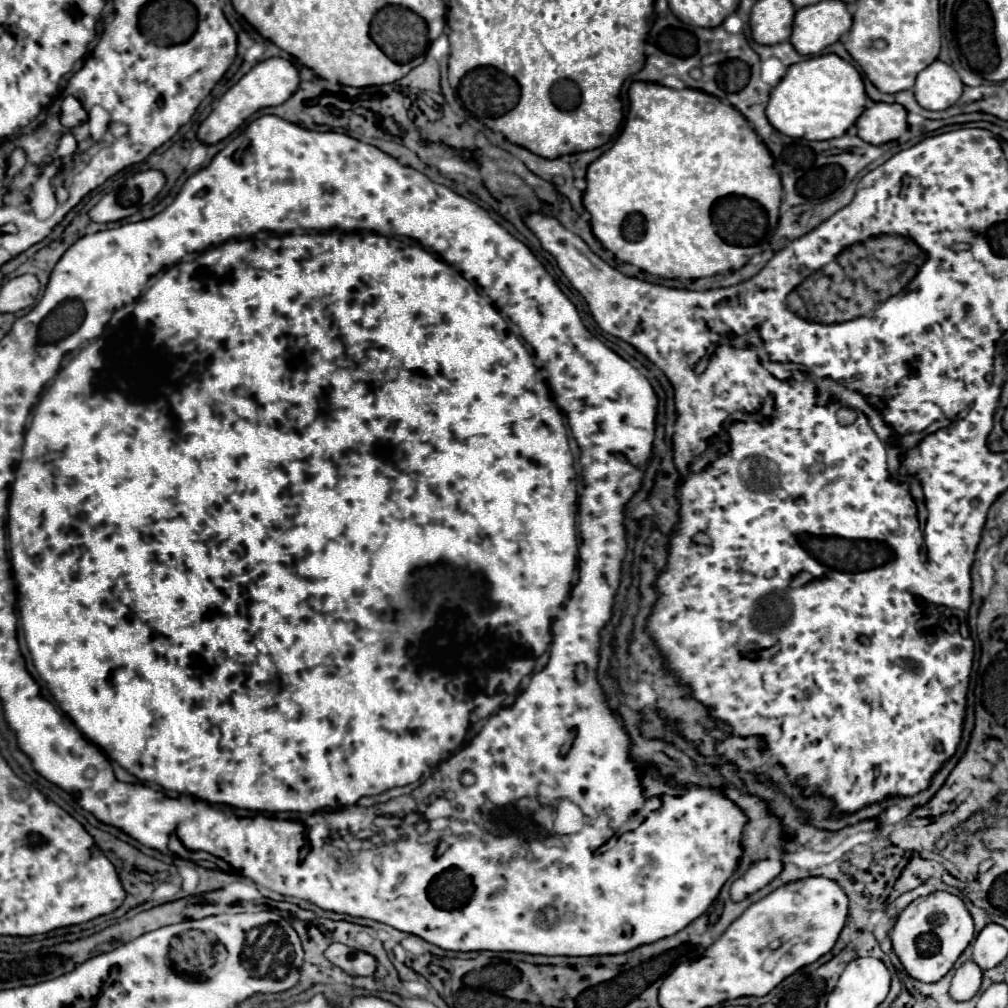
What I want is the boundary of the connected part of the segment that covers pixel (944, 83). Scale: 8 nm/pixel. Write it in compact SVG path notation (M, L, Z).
M933 61L925 67L913 85L913 95L923 109L943 111L957 103L963 93L963 81L957 77L955 69L943 61Z

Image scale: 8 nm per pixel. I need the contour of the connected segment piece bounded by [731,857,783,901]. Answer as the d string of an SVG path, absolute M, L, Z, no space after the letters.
M773 857L773 859L761 859L757 861L741 879L737 879L731 885L731 897L735 901L745 899L747 895L755 893L757 889L765 887L771 879L775 879L781 873L781 859Z

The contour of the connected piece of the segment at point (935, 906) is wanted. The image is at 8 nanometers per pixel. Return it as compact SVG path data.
M935 891L931 895L915 899L907 905L895 923L893 929L893 949L903 963L905 971L923 983L935 983L955 965L959 955L975 937L973 917L967 911L965 903L947 891Z

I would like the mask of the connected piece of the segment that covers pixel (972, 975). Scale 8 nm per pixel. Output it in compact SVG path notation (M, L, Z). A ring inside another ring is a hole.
M965 961L953 975L951 991L949 991L951 997L957 1001L971 999L981 987L981 977L983 977L981 967L975 961Z

